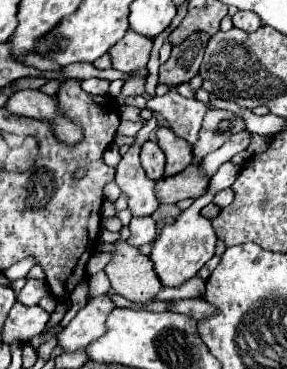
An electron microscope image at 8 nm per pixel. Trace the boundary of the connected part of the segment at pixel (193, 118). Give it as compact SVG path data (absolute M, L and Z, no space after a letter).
M174 88L164 98L158 98L158 96L148 98L146 108L162 114L172 124L172 130L190 144L194 144L198 140L202 118L208 110L198 100L182 98L180 94L176 94Z

